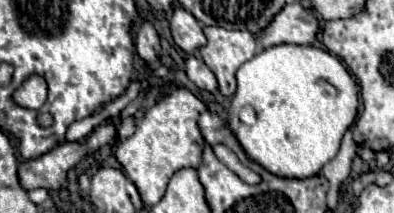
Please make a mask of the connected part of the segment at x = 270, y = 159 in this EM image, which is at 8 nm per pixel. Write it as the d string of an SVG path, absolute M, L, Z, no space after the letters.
M274 45L246 61L236 79L238 89L230 103L228 125L252 161L278 177L304 179L316 175L336 157L340 141L358 113L358 85L338 57L312 45Z

